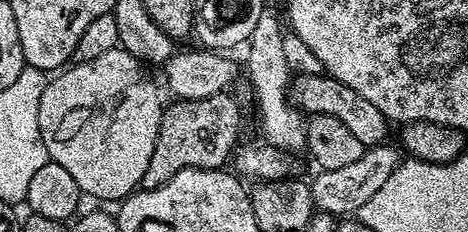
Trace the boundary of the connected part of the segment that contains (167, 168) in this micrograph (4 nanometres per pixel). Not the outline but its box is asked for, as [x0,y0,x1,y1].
[142,91,242,188]

